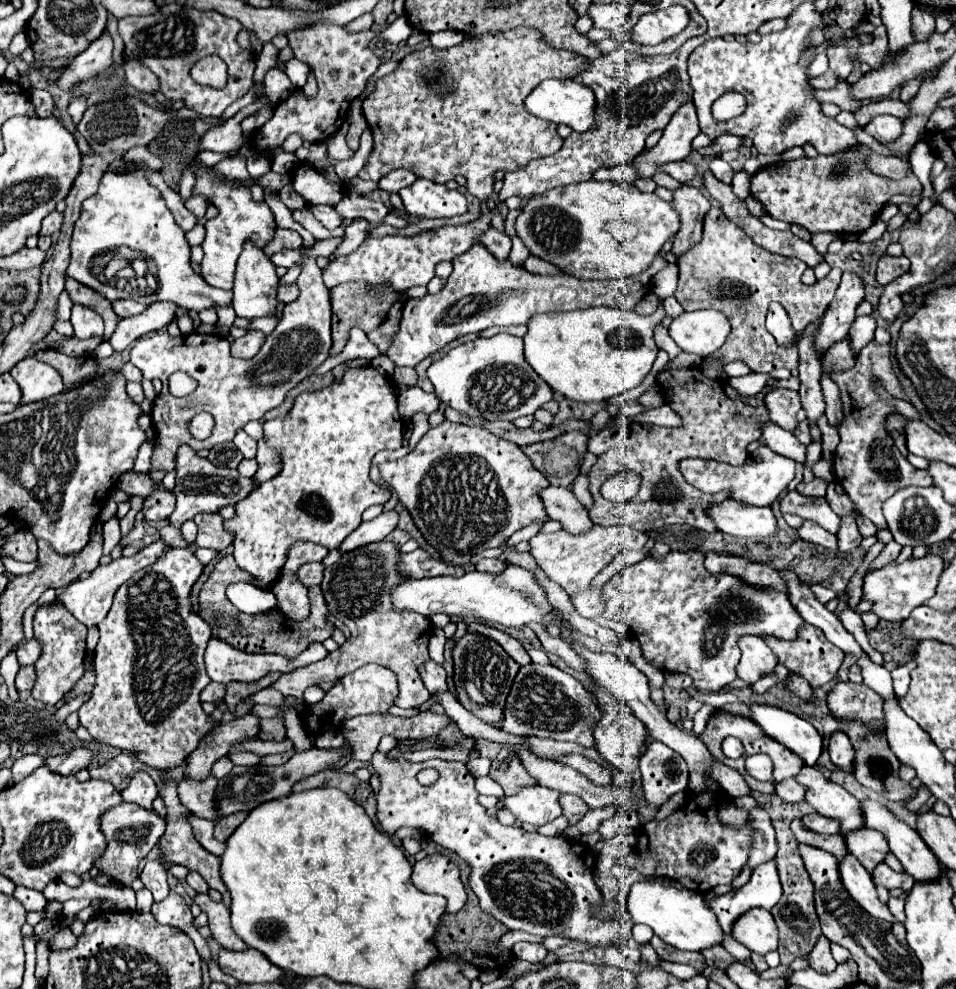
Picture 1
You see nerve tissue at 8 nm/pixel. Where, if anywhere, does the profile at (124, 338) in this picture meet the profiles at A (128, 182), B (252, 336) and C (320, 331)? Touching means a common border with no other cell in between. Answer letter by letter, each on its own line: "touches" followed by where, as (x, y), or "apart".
A: touches (164, 300)
B: apart
C: touches (148, 333)

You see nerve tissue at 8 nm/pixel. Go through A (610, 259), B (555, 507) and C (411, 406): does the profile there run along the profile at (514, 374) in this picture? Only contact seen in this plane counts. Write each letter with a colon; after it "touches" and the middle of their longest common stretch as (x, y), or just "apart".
A: apart
B: apart
C: touches (436, 396)

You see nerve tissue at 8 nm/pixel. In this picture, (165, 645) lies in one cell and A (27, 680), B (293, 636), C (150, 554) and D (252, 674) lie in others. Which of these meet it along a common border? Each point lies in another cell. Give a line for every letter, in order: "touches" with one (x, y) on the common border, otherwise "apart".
A: apart
B: touches (206, 622)
C: touches (126, 581)
D: touches (204, 659)

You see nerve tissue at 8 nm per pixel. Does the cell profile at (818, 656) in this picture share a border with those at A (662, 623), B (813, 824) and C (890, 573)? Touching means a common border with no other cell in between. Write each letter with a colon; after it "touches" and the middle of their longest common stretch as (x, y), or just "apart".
A: touches (785, 639)
B: apart
C: apart

